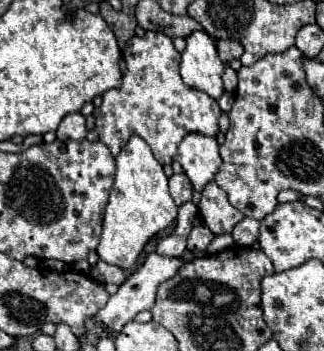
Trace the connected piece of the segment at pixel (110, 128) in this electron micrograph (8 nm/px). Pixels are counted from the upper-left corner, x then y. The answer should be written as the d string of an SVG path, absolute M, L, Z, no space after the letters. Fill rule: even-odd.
M145 32L143 38L133 36L123 48L123 58L127 62L123 84L117 90L105 92L103 104L93 112L99 140L111 150L113 156L117 156L127 140L135 134L151 146L157 162L171 164L185 134L217 134L217 120L221 114L219 104L209 94L185 86L179 74L181 54L175 50L169 36L163 32Z

